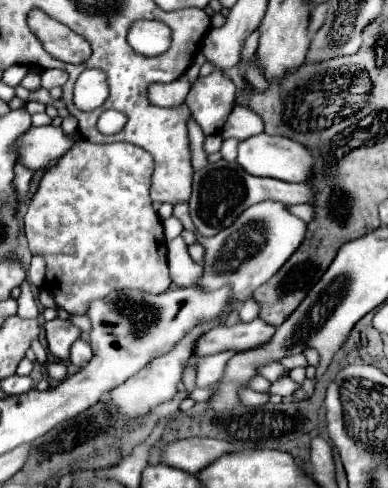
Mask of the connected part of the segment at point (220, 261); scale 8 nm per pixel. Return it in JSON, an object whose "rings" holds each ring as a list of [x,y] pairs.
{"rings":[[[274,200],[258,202],[246,208],[246,212],[242,212],[238,220],[234,220],[234,224],[212,238],[202,238],[196,232],[188,216],[188,202],[174,204],[174,216],[184,224],[186,230],[192,230],[196,234],[198,242],[206,250],[202,262],[204,276],[198,284],[204,290],[216,290],[224,284],[232,284],[234,298],[238,298],[240,302],[250,298],[258,286],[270,280],[270,276],[274,276],[274,272],[278,272],[278,268],[298,250],[298,244],[302,244],[302,236],[306,236],[306,224],[298,216],[294,216],[286,204]]]}

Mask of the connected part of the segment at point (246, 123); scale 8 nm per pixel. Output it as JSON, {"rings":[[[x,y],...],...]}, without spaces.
{"rings":[[[236,106],[226,122],[226,126],[222,128],[222,138],[236,138],[236,140],[246,140],[250,136],[262,134],[264,132],[264,124],[262,118],[252,112],[250,108],[242,108]]]}

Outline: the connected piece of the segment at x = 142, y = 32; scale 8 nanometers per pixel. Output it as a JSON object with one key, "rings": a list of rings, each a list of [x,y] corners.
{"rings":[[[140,20],[130,26],[128,44],[144,56],[158,56],[170,46],[170,28],[158,20]]]}

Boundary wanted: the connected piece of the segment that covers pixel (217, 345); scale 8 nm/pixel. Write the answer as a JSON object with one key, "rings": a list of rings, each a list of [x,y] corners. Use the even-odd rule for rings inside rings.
{"rings":[[[256,318],[252,322],[240,322],[236,326],[216,326],[210,332],[206,332],[206,336],[202,336],[202,340],[198,340],[198,344],[194,346],[194,356],[208,356],[208,354],[216,354],[220,350],[248,350],[248,348],[256,348],[266,344],[266,340],[270,340],[270,336],[274,336],[276,326],[266,324],[262,318]]]}

